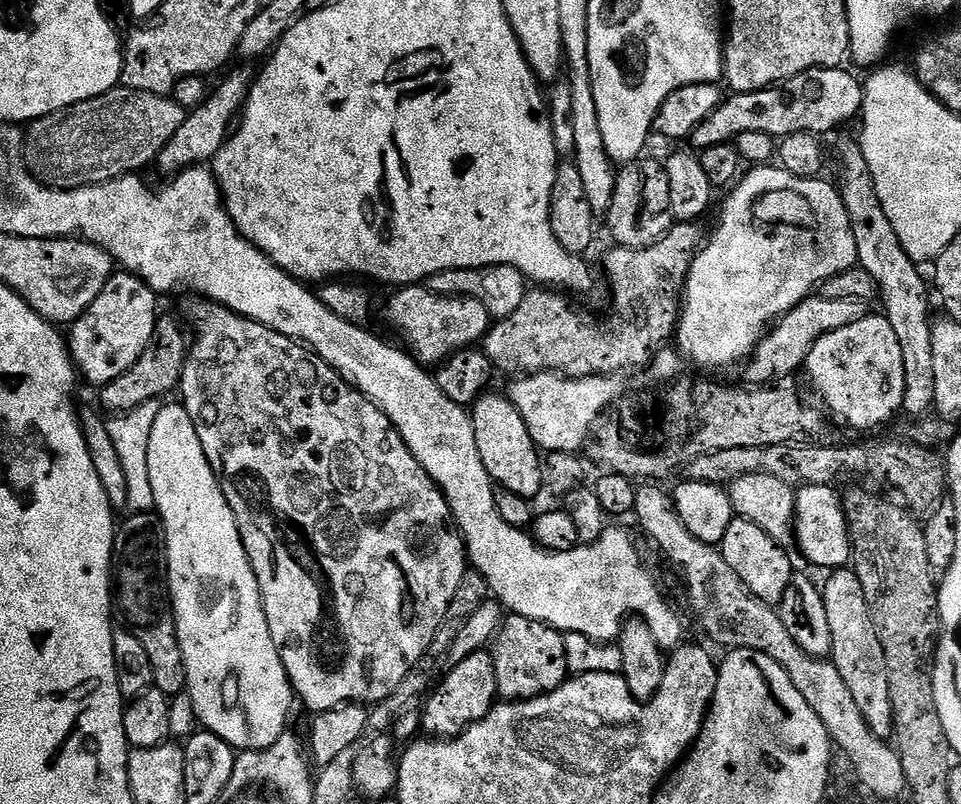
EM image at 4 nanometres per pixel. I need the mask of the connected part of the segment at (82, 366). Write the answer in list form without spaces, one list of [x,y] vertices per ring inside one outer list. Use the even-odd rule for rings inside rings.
[[[117,271],[106,282],[102,294],[94,298],[94,302],[76,321],[70,325],[67,333],[68,351],[72,354],[72,363],[76,365],[76,371],[84,376],[95,386],[103,386],[114,382],[122,374],[126,374],[142,358],[142,350],[150,346],[150,334],[154,334],[154,326],[158,319],[156,312],[156,300],[158,294],[142,278],[138,278],[133,272]]]

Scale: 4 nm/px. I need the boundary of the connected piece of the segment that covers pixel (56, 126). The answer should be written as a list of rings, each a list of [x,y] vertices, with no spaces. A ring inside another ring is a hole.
[[[117,86],[98,98],[78,102],[74,106],[31,121],[24,138],[24,159],[27,160],[32,175],[47,188],[67,190],[110,182],[119,176],[139,173],[144,170],[140,168],[147,164],[155,165],[166,142],[170,142],[174,134],[178,134],[178,126],[182,126],[185,115],[186,109],[178,106],[178,102],[168,96]]]

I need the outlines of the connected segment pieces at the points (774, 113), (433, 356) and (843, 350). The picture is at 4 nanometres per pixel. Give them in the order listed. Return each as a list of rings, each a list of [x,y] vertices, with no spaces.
[[[847,67],[811,68],[789,80],[781,80],[757,92],[737,92],[729,95],[702,122],[690,137],[693,149],[703,150],[710,146],[718,146],[736,141],[742,134],[751,134],[754,130],[762,130],[773,138],[783,138],[811,132],[823,134],[848,124],[864,111],[864,85],[861,77],[851,76]]]
[[[423,283],[400,286],[393,292],[388,300],[388,324],[400,335],[399,343],[423,366],[439,366],[455,352],[479,345],[494,323],[478,298],[434,294]]]
[[[869,314],[858,318],[858,322],[850,322],[850,326],[842,326],[842,330],[822,334],[808,355],[807,372],[813,390],[820,395],[819,403],[845,429],[868,432],[880,428],[895,418],[896,411],[903,409],[906,369],[902,363],[902,346],[894,334],[894,326],[890,326],[883,314]]]

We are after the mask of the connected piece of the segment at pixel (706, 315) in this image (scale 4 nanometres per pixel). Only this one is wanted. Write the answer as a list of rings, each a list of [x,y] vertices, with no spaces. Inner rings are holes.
[[[756,166],[751,169],[752,173],[745,175],[727,193],[728,201],[724,204],[724,209],[720,212],[720,221],[716,224],[716,229],[704,241],[704,247],[694,258],[692,269],[688,275],[688,284],[684,287],[682,297],[682,307],[680,319],[678,321],[678,348],[685,357],[688,356],[696,364],[701,364],[704,368],[728,368],[731,364],[747,361],[752,353],[756,351],[757,344],[764,339],[766,329],[773,322],[780,319],[785,312],[794,306],[798,306],[802,301],[813,295],[815,286],[823,285],[825,280],[832,276],[842,274],[846,270],[857,267],[856,246],[854,244],[854,230],[850,218],[846,214],[846,206],[840,197],[839,187],[835,183],[827,184],[824,178],[808,179],[806,177],[795,177],[788,173],[781,166]]]

